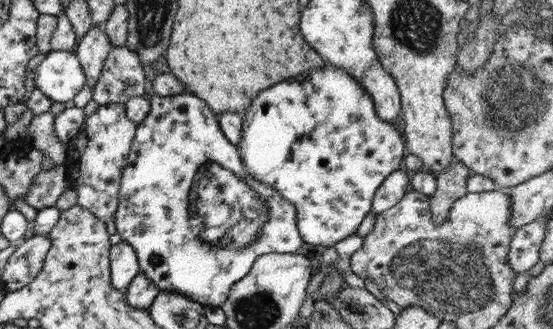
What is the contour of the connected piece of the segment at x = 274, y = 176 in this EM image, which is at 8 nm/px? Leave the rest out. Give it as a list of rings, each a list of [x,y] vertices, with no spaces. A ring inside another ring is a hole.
[[[325,62],[320,68],[311,68],[297,74],[293,83],[276,83],[270,88],[260,91],[249,102],[249,107],[241,113],[241,133],[240,140],[236,143],[236,148],[245,171],[253,179],[272,187],[283,199],[293,205],[297,231],[303,243],[309,243],[309,245],[321,245],[327,248],[342,239],[348,238],[351,234],[355,234],[358,225],[363,221],[365,215],[370,212],[375,190],[384,180],[384,177],[398,169],[401,159],[405,156],[404,139],[401,133],[392,123],[384,122],[377,117],[370,95],[359,87],[359,83],[355,83],[353,78],[352,75],[346,74],[345,70]]]

